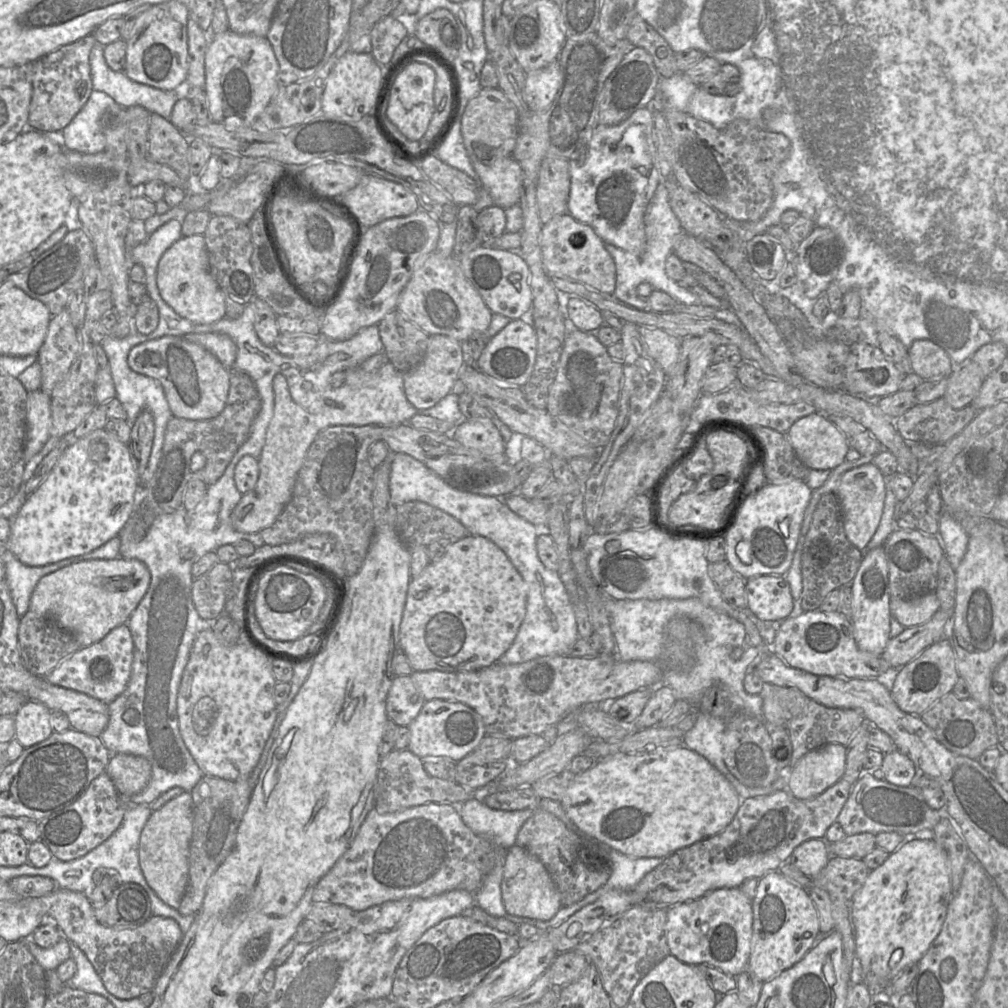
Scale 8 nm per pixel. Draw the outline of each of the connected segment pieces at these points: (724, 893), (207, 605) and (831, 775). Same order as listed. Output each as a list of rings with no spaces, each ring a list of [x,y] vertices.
[[[738,887],[717,889],[699,899],[667,909],[665,933],[670,954],[680,961],[707,964],[736,977],[748,971],[753,934],[752,899]]]
[[[219,562],[208,572],[194,579],[192,599],[202,619],[215,620],[224,613],[232,586],[232,573],[230,564]]]
[[[826,744],[802,756],[787,772],[788,791],[797,799],[811,799],[842,779],[846,747]]]

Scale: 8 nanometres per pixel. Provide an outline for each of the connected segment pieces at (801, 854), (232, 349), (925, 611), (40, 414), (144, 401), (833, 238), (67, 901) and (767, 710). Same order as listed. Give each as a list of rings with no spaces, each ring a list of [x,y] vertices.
[[[810,839],[797,846],[789,859],[798,870],[808,877],[816,876],[831,857],[824,839]]]
[[[190,333],[184,338],[212,353],[227,370],[234,367],[237,358],[237,345],[228,335],[222,333]]]
[[[926,592],[909,599],[890,600],[892,617],[905,628],[927,622],[940,608],[940,602],[934,592]]]
[[[40,389],[28,393],[24,458],[29,461],[46,444],[52,424],[51,399]]]
[[[141,333],[128,334],[123,338],[117,338],[114,336],[108,336],[102,341],[102,349],[106,353],[109,361],[110,373],[112,375],[114,386],[116,390],[116,397],[122,404],[126,414],[127,419],[124,420],[132,427],[139,414],[143,410],[149,410],[154,418],[155,423],[155,434],[154,441],[151,449],[151,454],[145,468],[144,474],[141,479],[142,487],[146,487],[156,472],[161,455],[162,448],[165,438],[165,431],[169,420],[173,417],[170,410],[169,404],[167,402],[162,385],[151,377],[136,373],[128,365],[128,355],[130,350],[145,341],[151,340],[151,333],[144,335]]]
[[[815,227],[810,235],[790,253],[789,260],[796,271],[796,283],[788,288],[780,289],[777,294],[785,296],[808,317],[813,317],[812,309],[819,297],[828,286],[836,280],[839,269],[844,261],[846,248],[842,239],[829,228]]]
[[[56,888],[52,893],[39,897],[39,900],[43,904],[43,915],[47,914],[55,920],[56,926],[63,936],[84,952],[107,991],[121,1000],[137,998],[153,990],[157,980],[184,936],[175,920],[154,915],[144,924],[134,929],[114,929],[105,926],[96,919],[95,910],[89,899],[86,894],[81,892]]]
[[[763,683],[759,696],[763,702],[764,722],[781,727],[801,711],[804,702],[812,700],[796,688],[770,683]]]

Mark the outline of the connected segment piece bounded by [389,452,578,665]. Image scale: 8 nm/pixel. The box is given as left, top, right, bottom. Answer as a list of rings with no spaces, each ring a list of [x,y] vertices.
[[[397,452],[392,454],[389,486],[391,501],[395,506],[410,501],[425,502],[455,517],[467,528],[471,535],[480,535],[494,542],[507,555],[526,582],[528,593],[525,618],[512,645],[496,663],[501,665],[518,664],[541,656],[564,655],[575,644],[578,640],[578,627],[569,593],[558,573],[547,569],[537,554],[536,538],[540,533],[539,527],[515,514],[502,498],[483,496],[454,488],[424,463],[406,453]]]

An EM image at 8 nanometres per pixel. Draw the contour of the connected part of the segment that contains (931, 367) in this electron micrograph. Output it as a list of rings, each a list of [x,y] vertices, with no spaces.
[[[930,340],[914,341],[908,352],[912,371],[924,380],[948,378],[955,369],[948,353]]]

